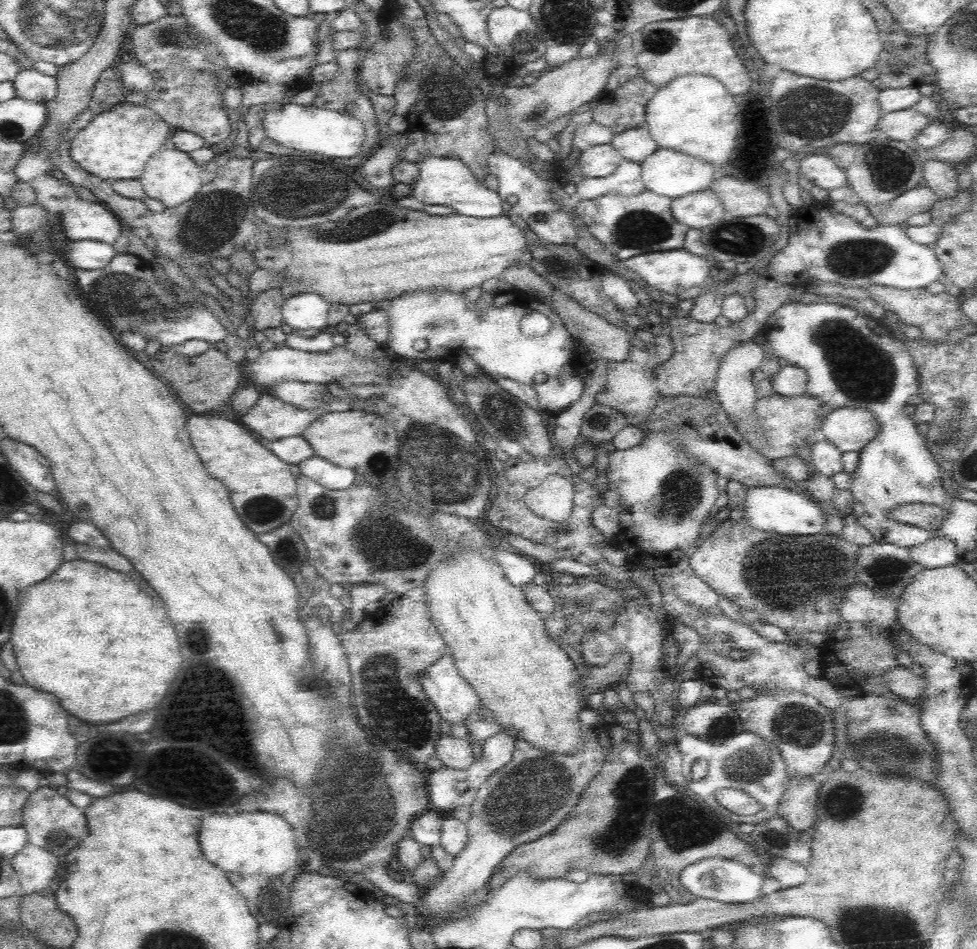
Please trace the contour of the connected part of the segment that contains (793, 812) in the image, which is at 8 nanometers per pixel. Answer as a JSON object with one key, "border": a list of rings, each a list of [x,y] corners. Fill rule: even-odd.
{"border":[[[813,777],[790,779],[782,795],[777,813],[792,828],[800,832],[808,832],[808,836],[817,821],[817,794],[820,783]]]}

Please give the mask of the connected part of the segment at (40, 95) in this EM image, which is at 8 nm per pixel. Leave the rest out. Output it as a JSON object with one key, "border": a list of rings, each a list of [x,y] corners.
{"border":[[[20,69],[13,80],[14,96],[39,102],[46,106],[57,93],[56,77],[48,76],[37,69]]]}

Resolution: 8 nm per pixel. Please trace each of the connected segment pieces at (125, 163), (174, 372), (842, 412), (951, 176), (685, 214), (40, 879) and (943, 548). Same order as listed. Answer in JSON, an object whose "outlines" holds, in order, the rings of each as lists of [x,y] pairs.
{"outlines":[[[[124,101],[104,111],[96,114],[86,128],[72,135],[69,146],[72,160],[86,172],[107,181],[139,179],[146,160],[168,140],[171,127],[145,104]]],[[[224,341],[220,344],[209,343],[209,348],[198,356],[182,356],[178,352],[158,352],[150,358],[150,368],[158,372],[160,378],[168,380],[168,384],[174,388],[172,393],[177,396],[177,398],[186,404],[194,414],[222,414],[232,398],[232,394],[243,385],[243,376],[241,372],[241,365],[239,363],[233,362],[228,358],[228,347],[224,344]]],[[[865,406],[834,409],[822,418],[820,430],[842,453],[860,451],[878,434],[877,416]]],[[[928,159],[923,168],[926,186],[930,187],[939,199],[954,196],[960,190],[958,175],[953,165],[939,160]]],[[[710,190],[673,198],[670,210],[679,223],[698,230],[713,226],[726,215],[722,201]]],[[[26,842],[11,858],[11,863],[20,877],[23,894],[32,894],[42,892],[57,876],[59,858]]],[[[932,538],[923,544],[908,547],[910,557],[924,568],[940,568],[958,562],[956,545],[948,538]]]]}

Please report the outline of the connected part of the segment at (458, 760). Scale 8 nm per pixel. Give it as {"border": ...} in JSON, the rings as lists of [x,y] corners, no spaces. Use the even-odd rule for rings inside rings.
{"border":[[[445,733],[440,735],[436,744],[435,756],[442,760],[443,765],[448,768],[466,770],[475,760],[469,741],[454,737],[451,733],[450,735]]]}

